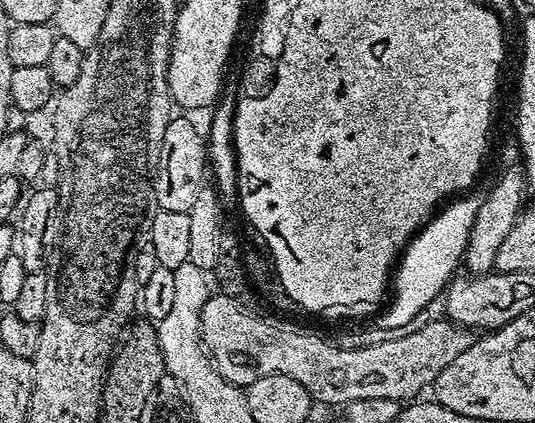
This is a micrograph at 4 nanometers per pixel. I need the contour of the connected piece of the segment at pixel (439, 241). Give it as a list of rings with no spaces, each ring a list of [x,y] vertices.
[[[463,195],[455,199],[460,199],[460,201],[452,200],[447,203],[452,203],[452,205],[444,204],[416,232],[415,236],[411,238],[409,244],[404,248],[401,260],[393,273],[393,293],[395,289],[395,298],[392,299],[387,313],[380,315],[379,321],[377,321],[378,328],[405,327],[415,319],[415,316],[429,302],[436,300],[446,290],[452,278],[456,276],[457,270],[455,268],[460,268],[463,253],[467,250],[469,231],[473,227],[473,219],[477,219],[477,207],[480,203],[478,196],[467,196],[471,195]]]

